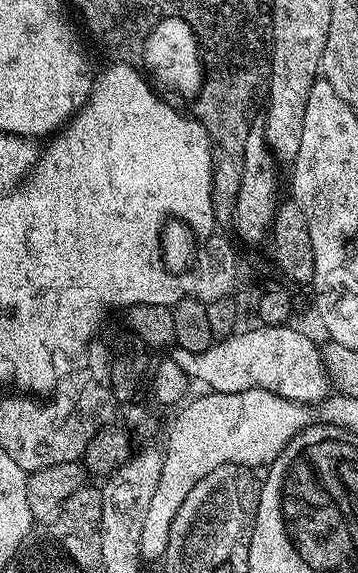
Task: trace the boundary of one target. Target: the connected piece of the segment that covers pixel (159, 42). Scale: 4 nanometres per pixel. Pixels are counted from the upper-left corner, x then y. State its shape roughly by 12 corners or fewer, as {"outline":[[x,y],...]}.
{"outline":[[167,21],[139,67],[162,98],[189,111],[211,68],[197,27]]}

